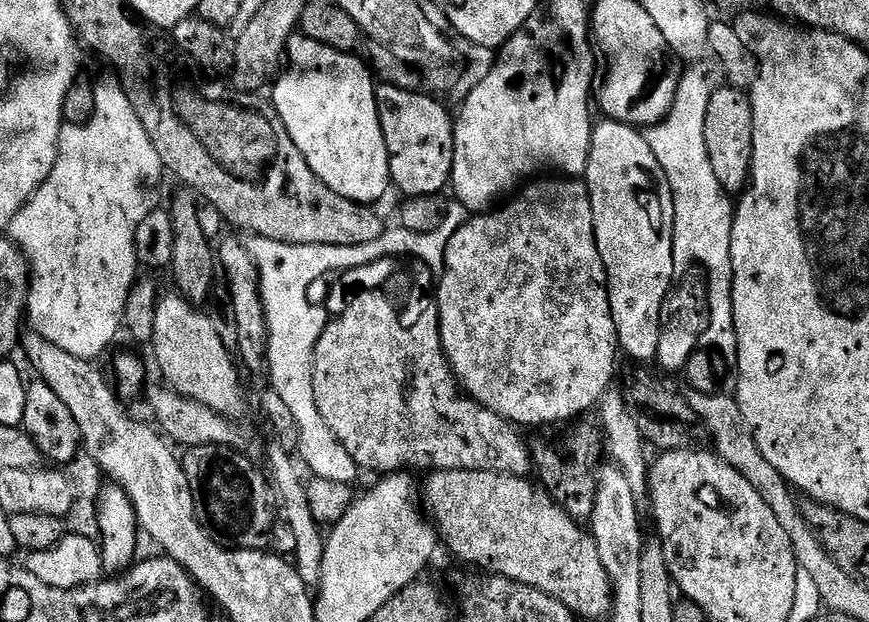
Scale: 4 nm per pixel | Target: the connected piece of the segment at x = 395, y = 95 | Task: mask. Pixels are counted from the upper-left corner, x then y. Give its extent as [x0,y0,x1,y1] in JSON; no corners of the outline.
[376,83,454,197]

